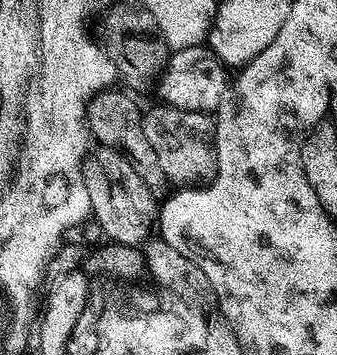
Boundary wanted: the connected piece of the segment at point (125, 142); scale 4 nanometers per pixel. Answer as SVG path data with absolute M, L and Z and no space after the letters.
M117 90L101 91L90 101L89 107L85 111L85 120L89 124L90 136L100 146L111 147L126 155L131 161L135 173L139 173L139 177L143 177L147 189L151 189L153 195L164 196L167 180L163 173L163 165L159 165L159 160L155 157L155 149L151 149L151 144L147 142L147 136L143 133L143 121L145 120L143 107L133 100L136 98L128 90Z

